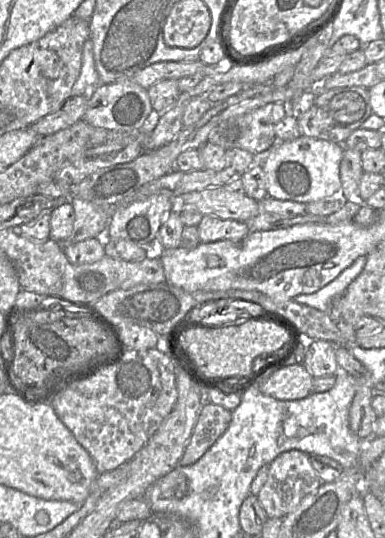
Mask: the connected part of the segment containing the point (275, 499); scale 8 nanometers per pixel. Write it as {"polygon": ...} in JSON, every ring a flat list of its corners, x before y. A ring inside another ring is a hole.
{"polygon":[[299,450,281,453,270,464,268,475,257,498,268,518,280,518,291,512,301,500,314,492,322,483,314,470,310,456]]}

